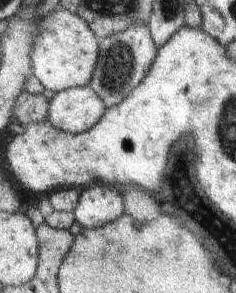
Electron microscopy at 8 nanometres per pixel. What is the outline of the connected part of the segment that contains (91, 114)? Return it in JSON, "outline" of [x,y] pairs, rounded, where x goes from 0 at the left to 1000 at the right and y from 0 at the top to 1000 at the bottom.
{"outline":[[[390,294],[237,317],[216,341],[212,399],[233,433],[292,454],[386,447],[453,386],[453,358]]]}

